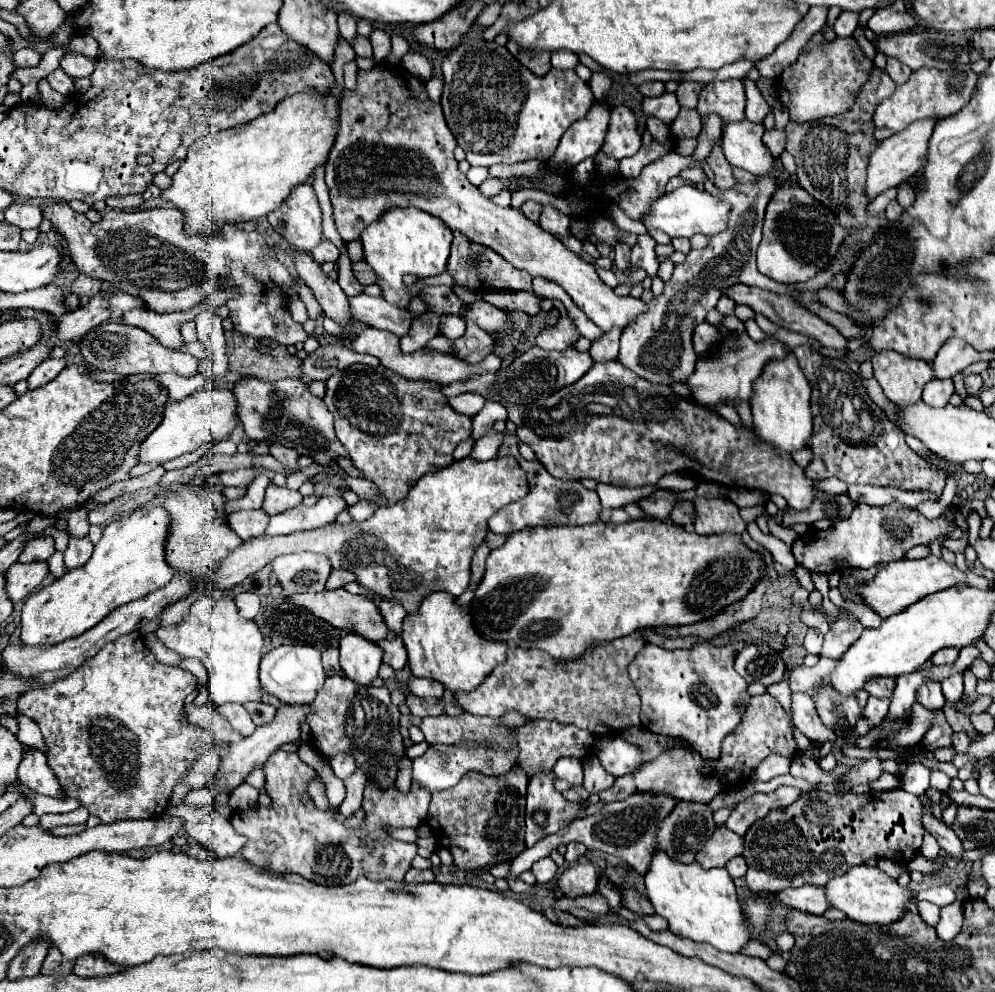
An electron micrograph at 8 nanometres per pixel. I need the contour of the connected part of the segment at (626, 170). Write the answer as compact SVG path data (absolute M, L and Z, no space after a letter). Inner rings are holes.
M653 142L649 148L641 146L641 150L639 150L635 156L625 158L625 160L619 160L619 174L621 174L623 178L637 178L637 176L641 174L641 170L643 170L649 162L661 158L665 152L667 152L667 150L665 150L661 144L657 144L657 142Z

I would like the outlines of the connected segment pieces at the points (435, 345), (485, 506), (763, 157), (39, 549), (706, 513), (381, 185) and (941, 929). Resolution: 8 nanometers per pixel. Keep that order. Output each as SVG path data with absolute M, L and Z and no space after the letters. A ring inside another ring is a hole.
M443 334L435 336L435 338L433 338L433 340L427 344L427 348L439 350L439 352L447 352L447 354L453 354L453 352L455 352L453 340L449 340L449 338L447 338L447 336L443 336Z
M511 456L505 458L491 458L487 462L477 462L471 458L463 458L453 462L447 468L435 470L425 474L411 490L401 504L389 506L389 508L379 508L371 518L363 522L349 522L349 524L339 524L331 522L323 528L317 530L307 530L307 532L297 532L289 536L257 536L247 542L243 542L229 560L221 566L221 572L217 572L217 588L229 590L235 584L243 582L247 576L259 572L263 566L267 566L271 560L283 554L293 554L293 552L303 552L311 550L317 554L323 554L329 558L333 568L345 568L357 576L357 582L367 588L369 596L379 596L383 600L391 598L399 602L407 614L415 614L423 602L433 592L449 592L455 598L461 596L467 586L469 586L469 564L475 548L483 542L487 534L487 520L501 510L503 506L521 500L527 496L527 480L525 472L519 468L517 460Z
M749 120L731 122L723 128L723 152L731 166L739 166L751 174L769 174L773 164L779 164L769 152L765 152L765 144L761 142L763 124L755 124Z
M37 536L25 544L19 562L43 562L53 552L55 552L55 540L51 536Z
M693 500L697 504L697 534L741 534L745 532L745 522L739 514L739 508L729 500Z
M379 64L369 72L357 72L357 90L349 90L341 98L339 114L341 114L341 130L337 134L331 154L343 154L343 160L335 160L337 172L335 172L333 186L329 188L329 196L333 204L335 224L337 228L343 228L345 242L359 240L361 232L371 222L379 220L389 208L415 206L419 210L425 210L441 218L451 230L465 234L469 240L495 250L515 268L529 272L531 278L547 278L551 282L557 282L573 298L573 302L587 314L587 318L593 324L597 324L601 330L609 330L613 324L625 328L629 320L635 320L637 314L645 312L645 302L631 296L623 296L623 298L615 296L613 288L609 288L597 276L593 264L585 262L579 254L571 252L559 238L543 230L537 222L529 220L519 208L497 206L495 202L485 198L477 186L469 184L465 174L459 172L457 168L457 160L453 156L457 142L453 140L453 134L445 124L441 108L429 102L425 84L419 78L411 76L409 72L403 72L401 66Z
M953 902L945 908L941 908L941 920L937 924L937 934L943 940L953 940L963 926L963 904Z

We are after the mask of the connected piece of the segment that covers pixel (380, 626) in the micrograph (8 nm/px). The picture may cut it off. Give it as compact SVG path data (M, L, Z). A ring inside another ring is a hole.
M339 588L335 592L323 590L323 592L317 592L317 594L293 594L293 596L287 598L287 602L295 604L295 606L301 606L301 608L307 608L313 616L329 622L331 626L335 626L343 632L357 632L359 636L363 636L367 640L373 640L373 642L389 636L389 630L385 628L385 622L381 620L377 604L367 596L353 596L343 588Z

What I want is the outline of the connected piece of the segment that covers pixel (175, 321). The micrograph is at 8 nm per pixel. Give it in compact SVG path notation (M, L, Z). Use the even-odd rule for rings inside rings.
M199 304L197 308L191 308L189 312L175 312L175 314L157 314L153 310L127 310L123 312L123 322L143 328L149 334L153 334L161 344L169 348L181 348L183 340L179 334L181 324L195 320L195 316L205 308L205 304Z

